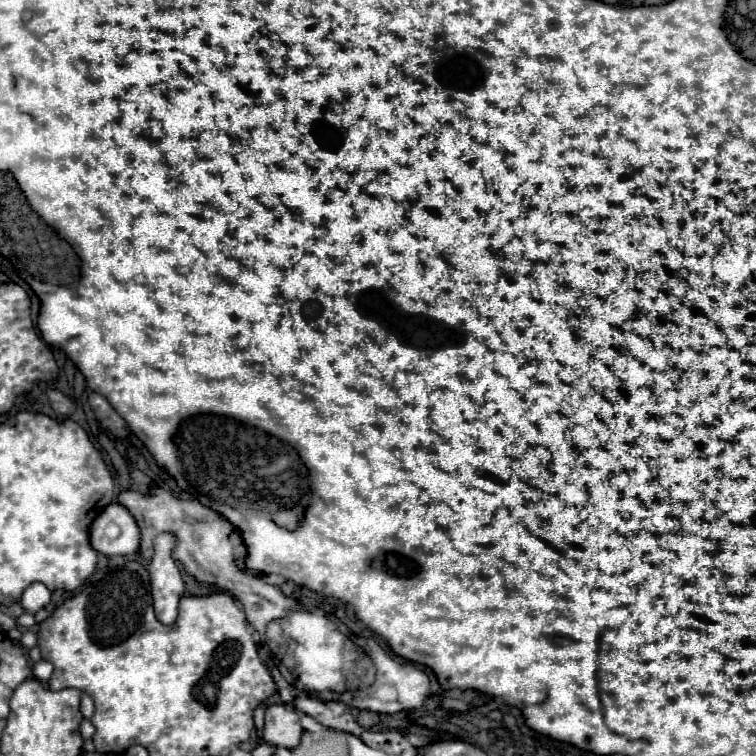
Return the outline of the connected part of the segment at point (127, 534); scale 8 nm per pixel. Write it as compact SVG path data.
M109 504L93 522L89 540L103 556L129 556L139 548L139 528L127 508Z

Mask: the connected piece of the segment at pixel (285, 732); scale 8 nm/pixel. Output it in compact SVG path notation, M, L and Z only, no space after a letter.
M273 704L265 712L265 742L275 748L295 748L301 742L301 722L299 712L283 704Z

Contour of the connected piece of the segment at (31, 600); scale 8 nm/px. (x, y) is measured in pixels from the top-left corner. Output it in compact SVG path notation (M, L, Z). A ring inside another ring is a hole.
M35 582L35 584L31 584L31 586L23 592L23 596L19 598L19 604L21 604L21 608L23 608L25 612L35 614L35 612L41 610L49 600L51 600L51 592L49 592L43 584Z

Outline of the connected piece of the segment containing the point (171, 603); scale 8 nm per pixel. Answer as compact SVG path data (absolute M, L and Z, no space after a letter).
M159 534L155 540L155 554L149 564L149 578L151 578L151 594L155 616L161 624L173 624L177 620L177 606L179 600L185 596L185 584L177 562L173 560L171 552L175 548L173 534Z

